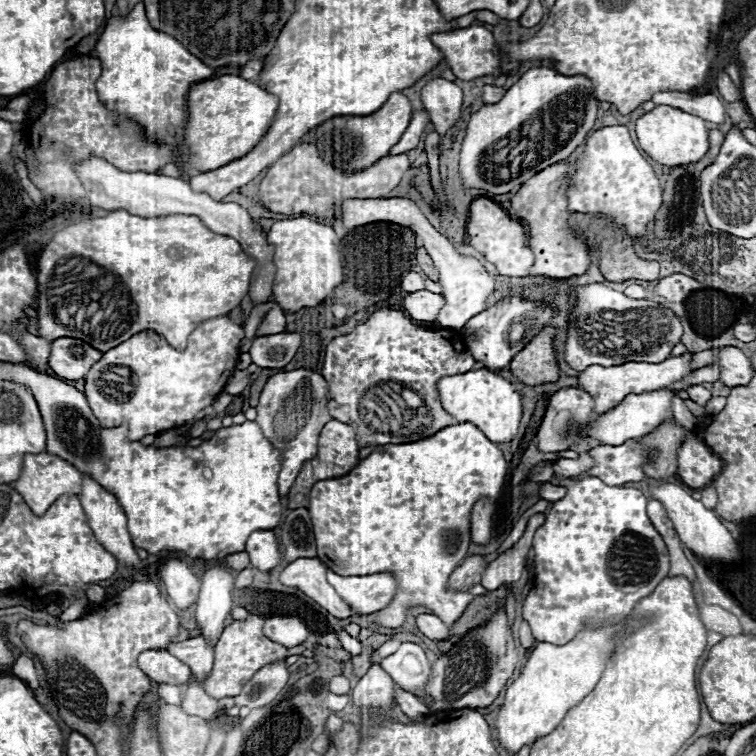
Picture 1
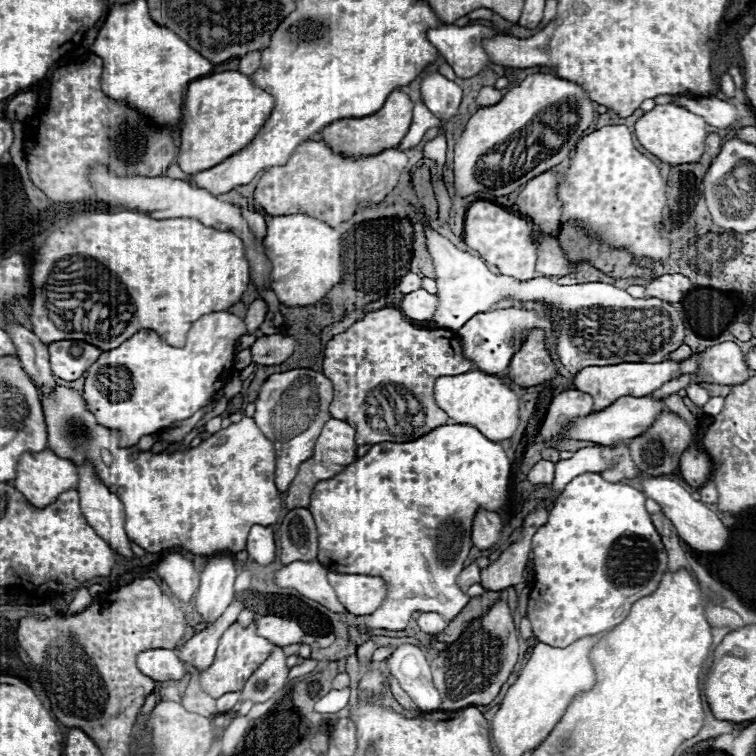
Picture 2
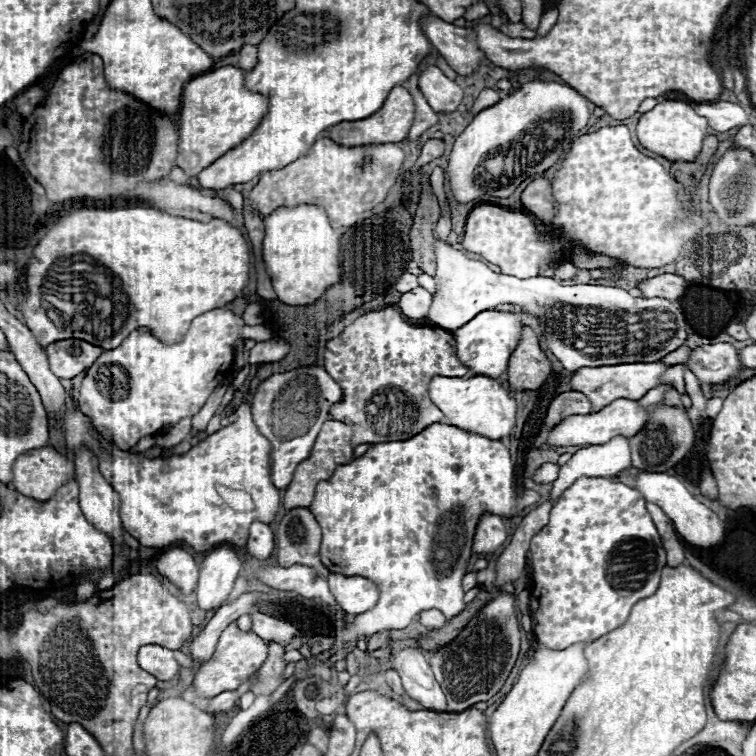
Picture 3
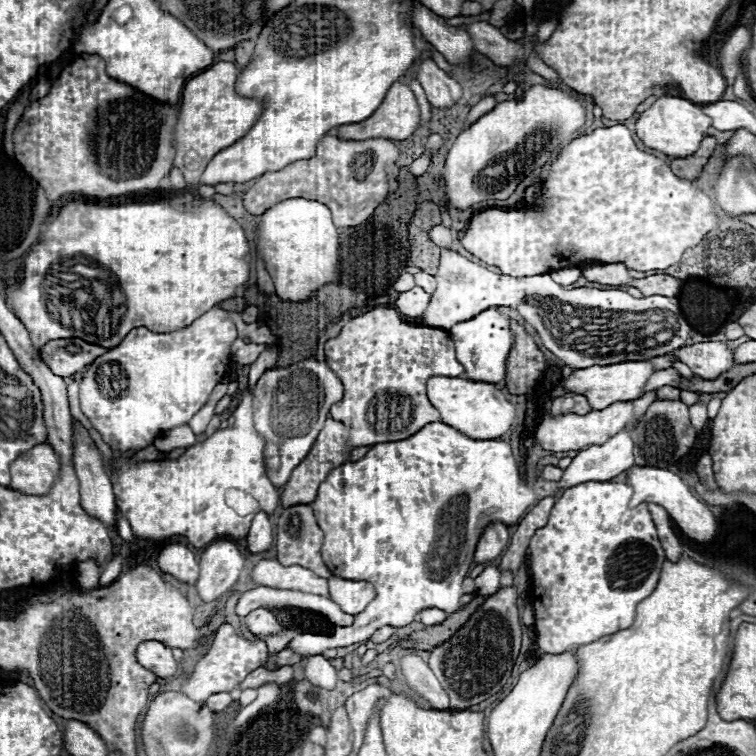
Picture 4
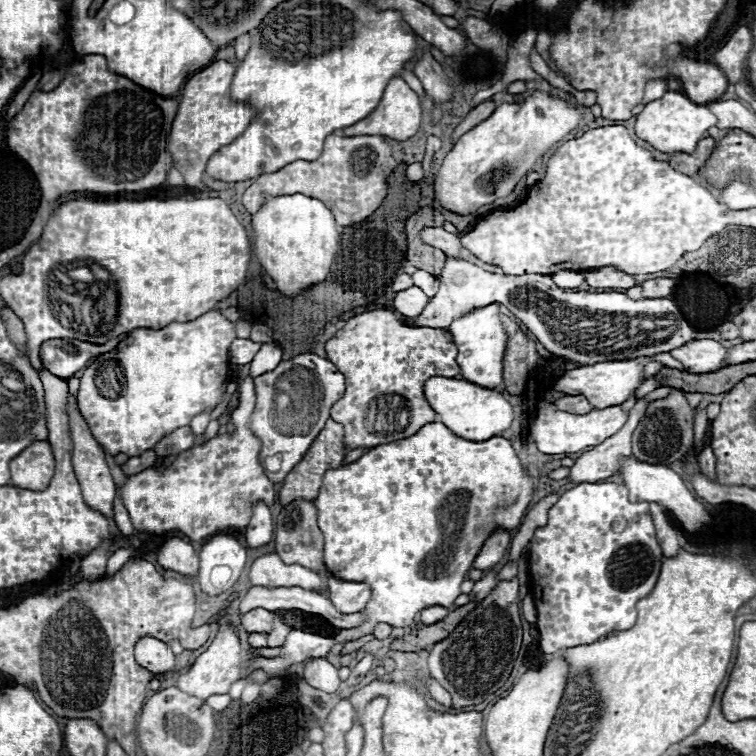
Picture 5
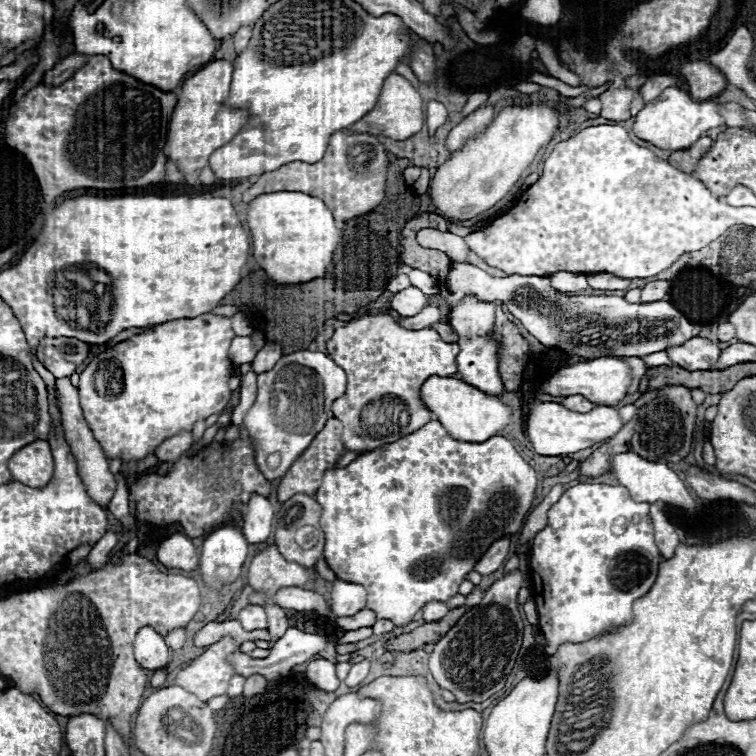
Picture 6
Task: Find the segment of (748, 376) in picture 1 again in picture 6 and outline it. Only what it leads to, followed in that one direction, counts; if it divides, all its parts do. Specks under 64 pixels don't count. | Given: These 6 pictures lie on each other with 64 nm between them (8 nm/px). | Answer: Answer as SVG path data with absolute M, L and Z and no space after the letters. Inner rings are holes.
M690 338L686 344L682 346L674 346L666 350L670 360L676 362L680 368L690 368L694 370L706 370L706 368L714 368L722 350L708 338Z

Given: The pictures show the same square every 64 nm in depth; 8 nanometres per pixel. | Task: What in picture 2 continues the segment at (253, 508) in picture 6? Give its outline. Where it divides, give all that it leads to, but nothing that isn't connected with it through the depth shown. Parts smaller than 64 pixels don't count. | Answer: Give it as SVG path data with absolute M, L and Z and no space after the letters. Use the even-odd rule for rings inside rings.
M254 526L250 530L248 536L248 544L246 544L246 552L250 554L250 558L260 564L260 566L268 566L276 560L276 542L274 542L274 532L266 526Z

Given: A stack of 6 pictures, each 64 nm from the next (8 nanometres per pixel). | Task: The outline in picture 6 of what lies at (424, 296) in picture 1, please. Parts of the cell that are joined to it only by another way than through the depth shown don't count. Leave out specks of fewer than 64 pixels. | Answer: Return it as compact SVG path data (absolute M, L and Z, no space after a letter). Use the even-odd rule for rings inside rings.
M410 286L394 294L392 310L396 310L400 316L416 316L426 306L426 302L428 302L428 296L422 290Z

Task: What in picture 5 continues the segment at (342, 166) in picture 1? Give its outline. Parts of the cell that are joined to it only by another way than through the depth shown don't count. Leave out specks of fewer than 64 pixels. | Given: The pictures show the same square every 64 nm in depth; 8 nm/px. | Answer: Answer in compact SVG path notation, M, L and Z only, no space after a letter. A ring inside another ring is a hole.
M394 78L386 86L378 108L364 120L348 128L342 128L342 136L386 136L392 140L408 140L418 132L420 120L422 120L422 110L420 110L420 100L416 92L410 90L410 86L402 78Z

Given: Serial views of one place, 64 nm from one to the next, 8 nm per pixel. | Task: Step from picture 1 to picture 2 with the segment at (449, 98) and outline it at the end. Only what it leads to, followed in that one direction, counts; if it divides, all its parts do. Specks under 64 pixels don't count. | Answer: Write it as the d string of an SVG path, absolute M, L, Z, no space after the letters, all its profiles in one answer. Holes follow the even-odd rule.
M430 74L422 80L422 102L428 110L442 122L452 120L458 114L462 100L462 88L452 80L446 80L442 74Z

